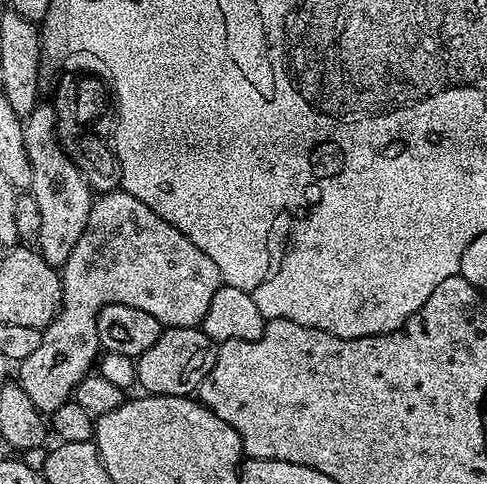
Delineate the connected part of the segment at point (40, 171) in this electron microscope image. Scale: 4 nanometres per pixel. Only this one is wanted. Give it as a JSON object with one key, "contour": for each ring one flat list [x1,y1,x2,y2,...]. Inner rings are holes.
{"contour":[[50,102,36,103,33,111,26,115,23,136,33,169,29,194,37,201,37,209,41,209,41,233,37,250,50,267,59,269,65,261,69,261,69,253,73,253,73,245,77,245,89,221,93,192,77,165,73,165,73,161,59,144,55,108]]}

